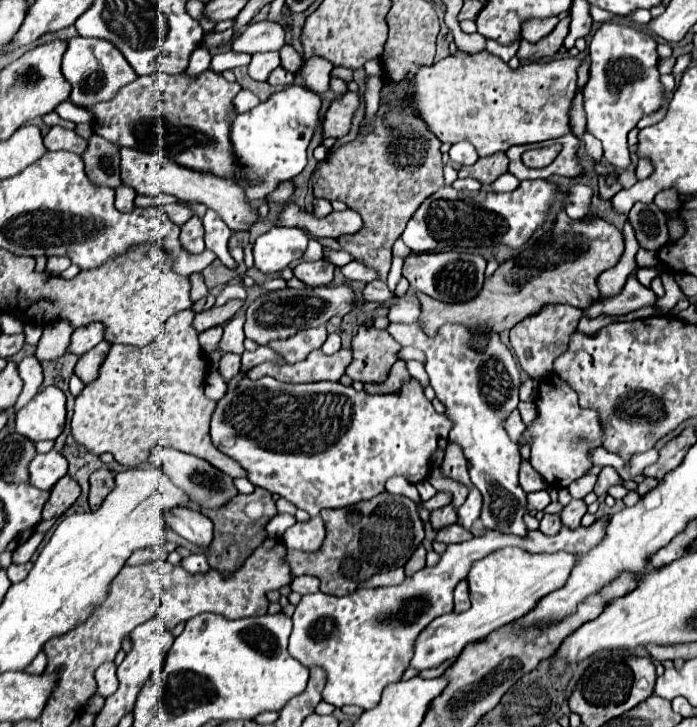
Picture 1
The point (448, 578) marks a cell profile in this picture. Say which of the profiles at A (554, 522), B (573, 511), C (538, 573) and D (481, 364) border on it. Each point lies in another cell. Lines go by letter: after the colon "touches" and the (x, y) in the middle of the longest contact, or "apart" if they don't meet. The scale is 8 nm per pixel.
A: touches (548, 534)
B: touches (571, 526)
C: touches (522, 549)
D: touches (508, 533)

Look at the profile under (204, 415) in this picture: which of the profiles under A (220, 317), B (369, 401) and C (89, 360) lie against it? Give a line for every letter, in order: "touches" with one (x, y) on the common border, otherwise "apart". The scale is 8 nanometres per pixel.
A: touches (194, 324)
B: touches (220, 449)
C: touches (100, 366)

